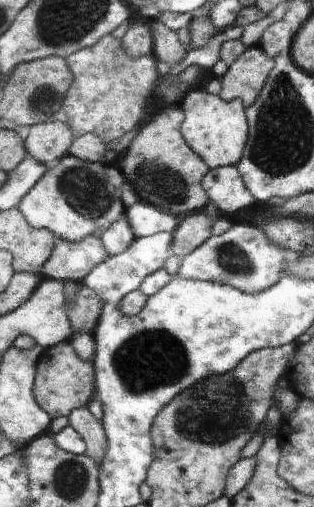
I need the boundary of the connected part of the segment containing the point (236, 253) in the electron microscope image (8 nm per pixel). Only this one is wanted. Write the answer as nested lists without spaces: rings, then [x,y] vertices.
[[[240,222],[233,224],[224,234],[212,235],[197,246],[190,254],[182,257],[178,278],[218,282],[242,290],[246,294],[256,294],[281,280],[286,268],[286,260],[291,253],[282,246],[276,246],[260,228]]]

